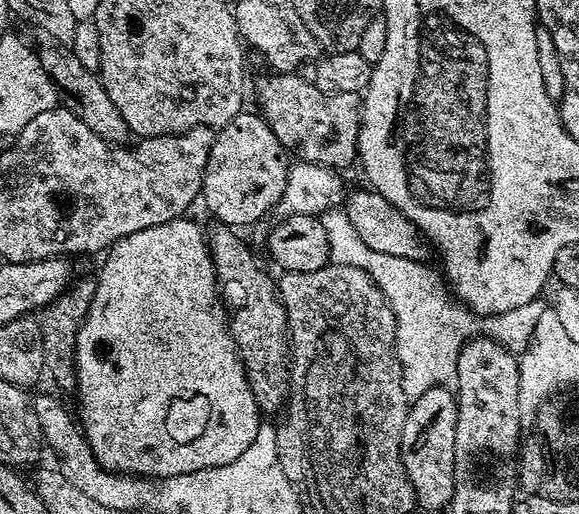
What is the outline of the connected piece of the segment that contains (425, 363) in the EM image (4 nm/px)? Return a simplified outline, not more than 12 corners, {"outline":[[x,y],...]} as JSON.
{"outline":[[342,209],[331,262],[374,280],[409,396],[455,382],[480,315],[426,261],[373,252]]}

